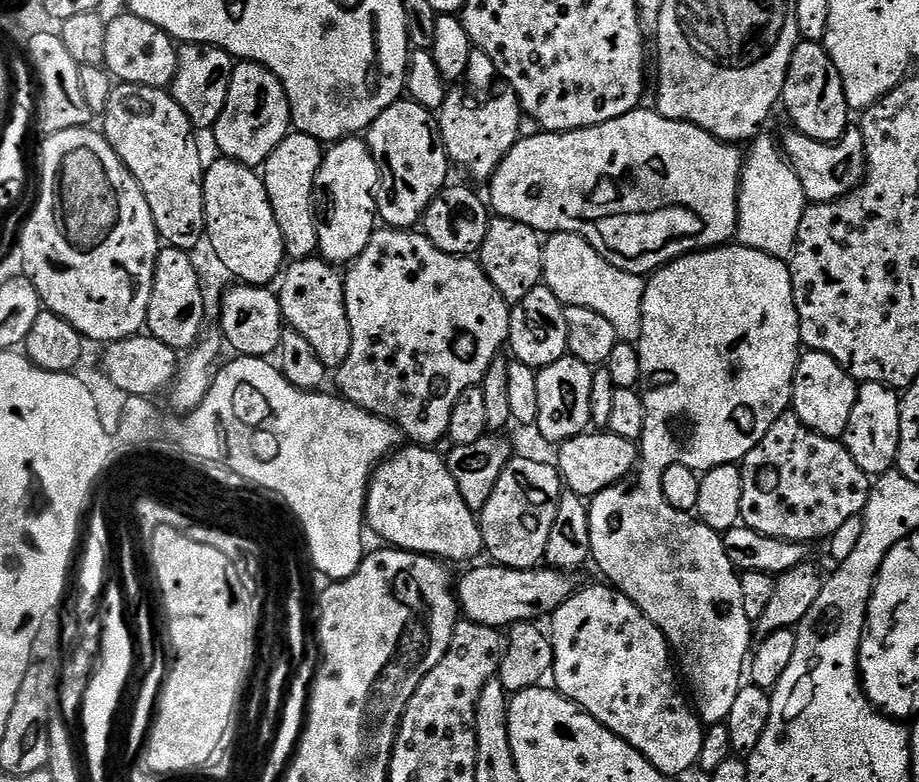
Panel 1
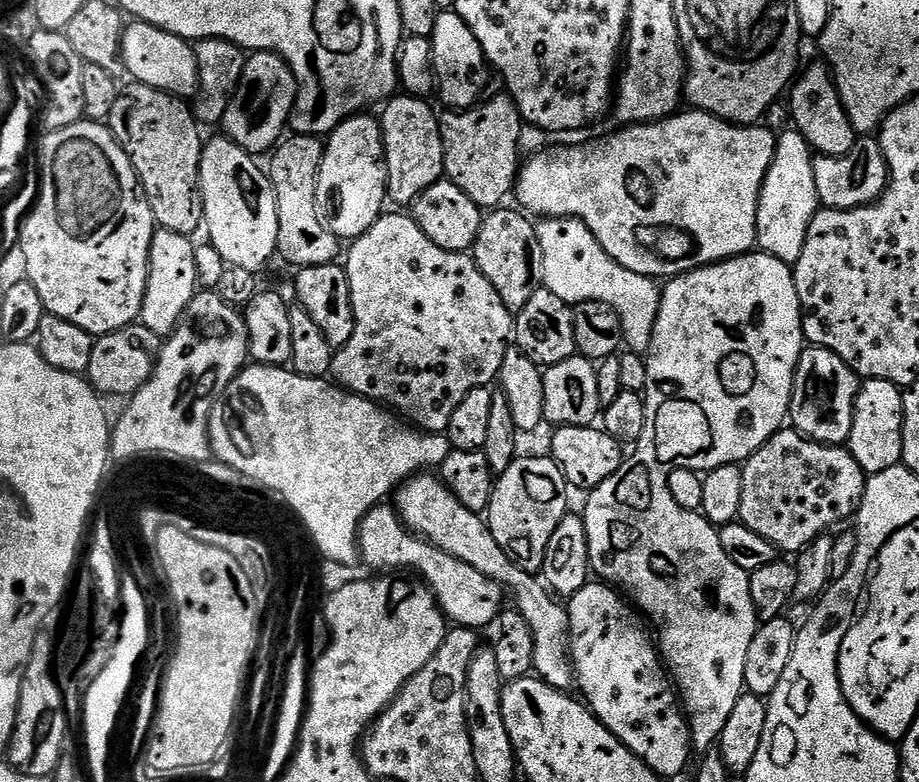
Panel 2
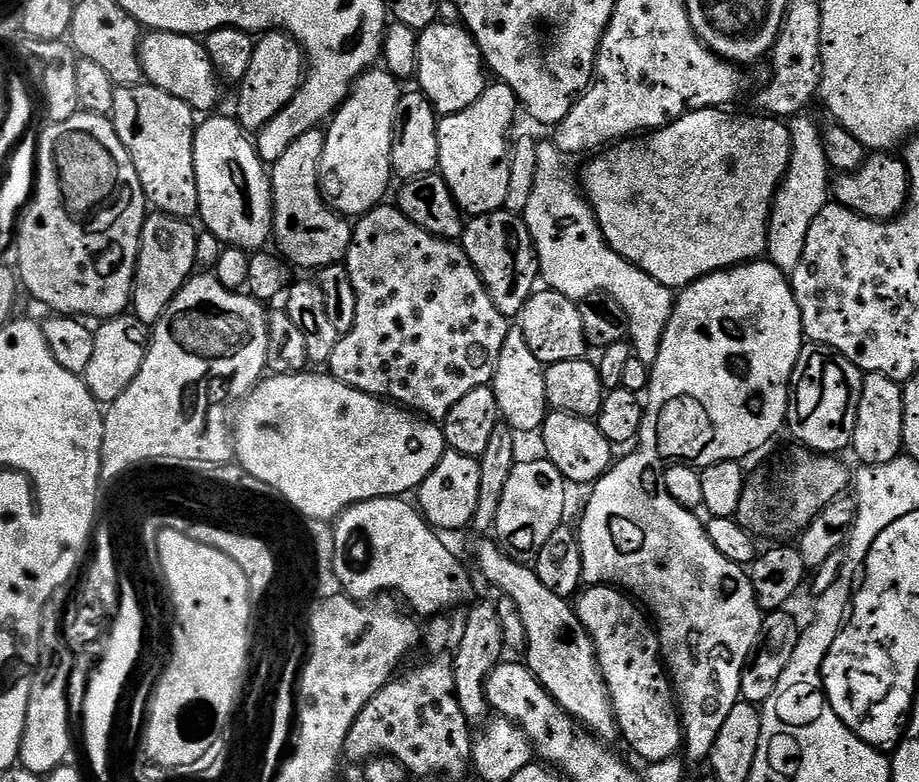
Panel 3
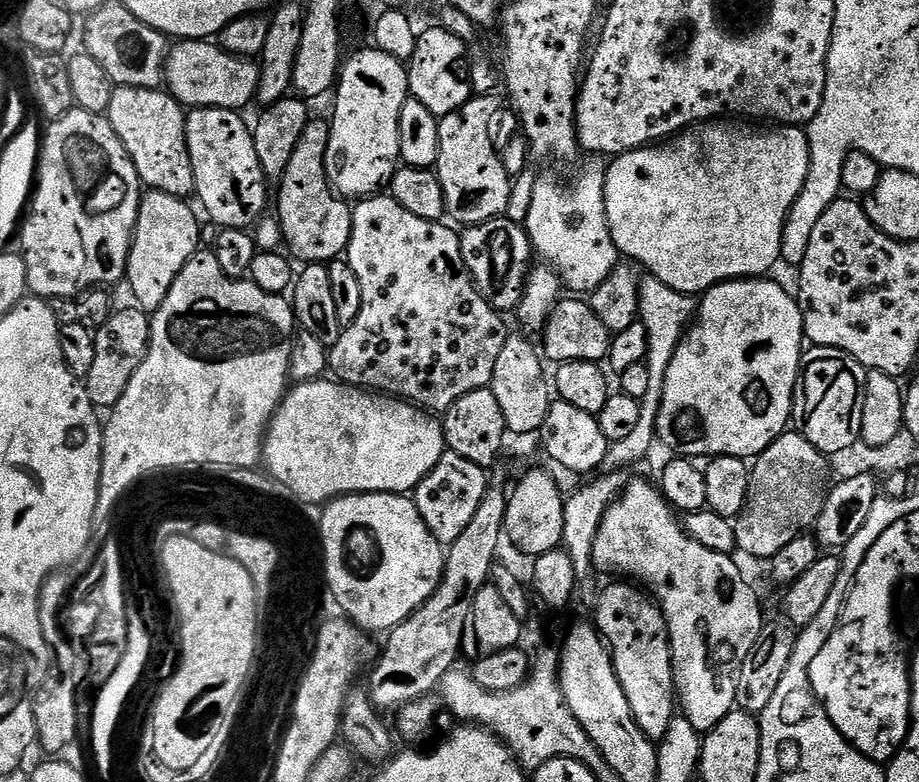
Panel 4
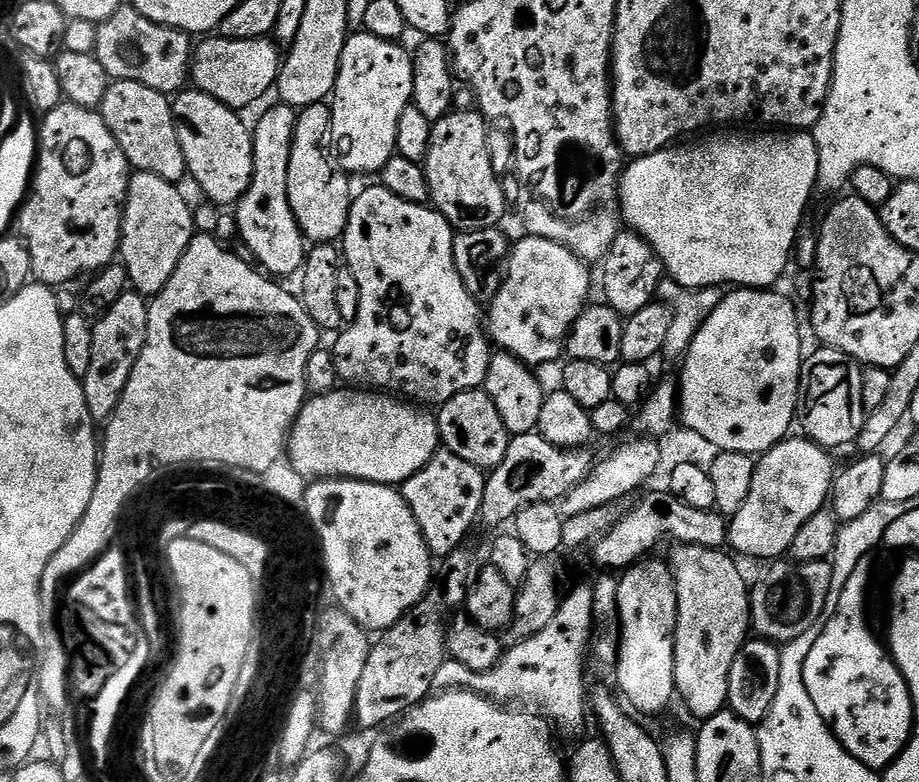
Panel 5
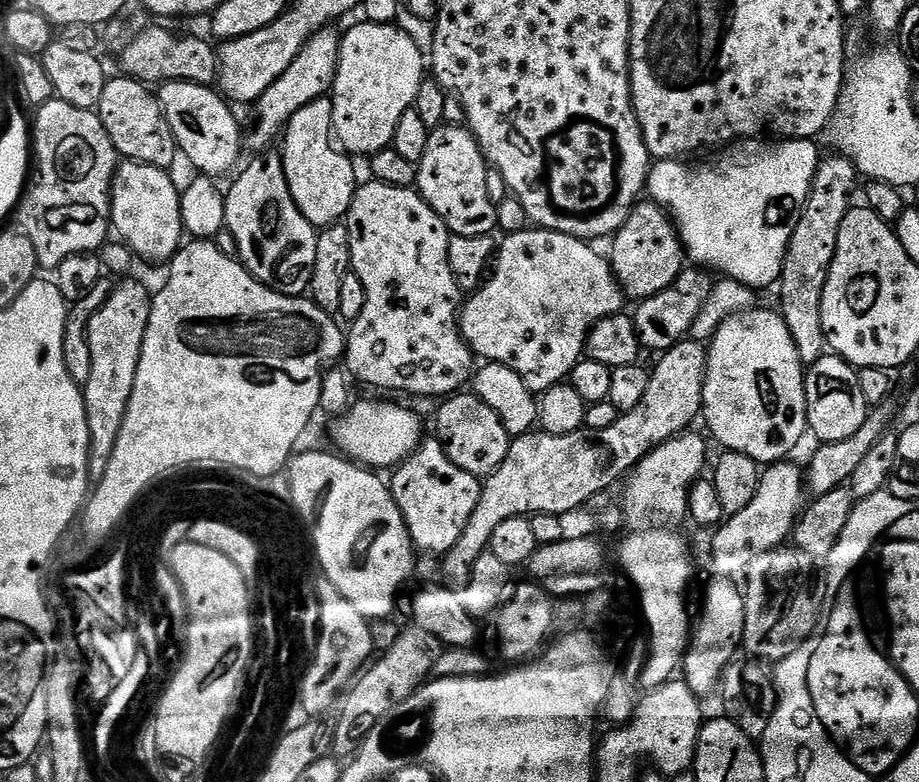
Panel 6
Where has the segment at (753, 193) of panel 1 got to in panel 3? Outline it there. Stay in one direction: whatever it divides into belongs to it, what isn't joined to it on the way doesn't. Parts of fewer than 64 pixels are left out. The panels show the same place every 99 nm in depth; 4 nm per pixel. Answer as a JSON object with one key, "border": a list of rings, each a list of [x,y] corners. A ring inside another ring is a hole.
{"border":[[[797,119],[789,125],[791,162],[788,173],[780,183],[780,189],[776,191],[776,200],[772,203],[772,217],[768,223],[767,257],[785,274],[790,274],[797,268],[798,262],[802,262],[806,237],[810,234],[810,222],[830,202],[832,190],[832,169],[825,156],[821,127],[804,119]]]}

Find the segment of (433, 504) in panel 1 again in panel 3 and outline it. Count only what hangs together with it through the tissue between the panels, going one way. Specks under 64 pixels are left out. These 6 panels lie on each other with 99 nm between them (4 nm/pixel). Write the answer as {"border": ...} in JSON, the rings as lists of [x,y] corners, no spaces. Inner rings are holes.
{"border":[[[499,543],[482,545],[476,552],[476,560],[480,563],[481,574],[497,588],[496,592],[512,598],[518,608],[528,652],[526,663],[536,681],[551,694],[563,712],[596,739],[605,742],[617,739],[620,724],[616,720],[616,707],[612,705],[604,675],[600,673],[596,647],[576,617],[575,607],[567,599],[554,594],[554,590],[542,586],[542,578],[538,578],[535,567],[528,565],[527,568],[524,565],[527,563],[505,554]]]}

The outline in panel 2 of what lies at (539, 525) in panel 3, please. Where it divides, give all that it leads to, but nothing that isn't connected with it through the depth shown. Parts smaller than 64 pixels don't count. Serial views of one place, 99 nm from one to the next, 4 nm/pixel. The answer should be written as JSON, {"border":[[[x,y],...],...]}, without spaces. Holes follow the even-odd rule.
{"border":[[[521,455],[506,471],[499,473],[486,513],[486,523],[494,534],[494,542],[502,546],[519,568],[533,574],[543,569],[550,534],[554,534],[558,522],[570,512],[570,485],[556,461],[544,456]]]}

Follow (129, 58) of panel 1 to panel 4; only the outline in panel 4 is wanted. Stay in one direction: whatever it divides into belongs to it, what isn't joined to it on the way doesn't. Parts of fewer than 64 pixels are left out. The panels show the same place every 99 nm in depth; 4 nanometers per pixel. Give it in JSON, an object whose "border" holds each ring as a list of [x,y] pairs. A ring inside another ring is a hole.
{"border":[[[211,39],[180,40],[168,49],[168,61],[164,63],[164,84],[170,95],[184,105],[185,109],[193,108],[225,108],[231,112],[240,112],[248,103],[256,100],[260,66],[255,59],[236,56],[221,48],[219,43]]]}

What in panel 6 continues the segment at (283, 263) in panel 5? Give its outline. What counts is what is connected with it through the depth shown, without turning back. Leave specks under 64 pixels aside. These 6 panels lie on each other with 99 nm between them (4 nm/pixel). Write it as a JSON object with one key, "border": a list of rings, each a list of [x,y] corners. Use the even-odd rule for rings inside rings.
{"border":[[[269,150],[253,155],[251,159],[248,165],[243,165],[244,173],[233,182],[232,189],[227,189],[224,198],[226,232],[232,235],[232,240],[236,243],[235,251],[240,263],[255,280],[262,281],[267,288],[273,288],[284,296],[304,296],[312,286],[314,254],[318,251],[318,230],[310,222],[306,222],[290,194],[290,186],[286,186],[286,170],[281,153]]]}

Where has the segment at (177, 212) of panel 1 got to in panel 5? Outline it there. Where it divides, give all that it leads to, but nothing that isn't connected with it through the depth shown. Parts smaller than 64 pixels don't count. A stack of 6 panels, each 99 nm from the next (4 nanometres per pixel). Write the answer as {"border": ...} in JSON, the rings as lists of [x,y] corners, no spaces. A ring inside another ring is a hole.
{"border":[[[112,80],[98,111],[135,171],[158,174],[158,178],[166,178],[166,182],[175,185],[188,175],[188,163],[178,142],[172,100],[165,93],[150,90],[150,86],[142,86],[142,82]]]}

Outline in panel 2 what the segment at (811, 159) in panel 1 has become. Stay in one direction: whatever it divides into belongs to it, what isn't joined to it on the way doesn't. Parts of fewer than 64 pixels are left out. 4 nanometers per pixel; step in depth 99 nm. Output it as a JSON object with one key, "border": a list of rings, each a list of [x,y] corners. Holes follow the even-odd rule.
{"border":[[[864,134],[845,156],[817,155],[812,161],[814,186],[818,190],[821,205],[826,208],[850,210],[873,204],[888,185],[888,163],[882,154],[879,139],[872,134]]]}

